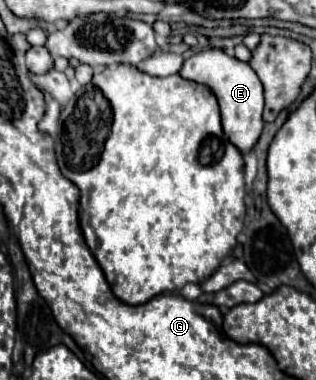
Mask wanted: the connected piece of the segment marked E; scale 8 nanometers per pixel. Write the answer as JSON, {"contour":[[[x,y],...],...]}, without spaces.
{"contour":[[[210,47],[210,49],[204,49],[204,51],[184,59],[180,75],[188,81],[196,81],[196,83],[210,87],[210,91],[216,95],[218,105],[220,105],[224,135],[242,153],[248,153],[256,145],[256,141],[262,133],[262,127],[264,127],[264,121],[262,121],[264,95],[262,95],[262,83],[256,77],[256,71],[248,63],[238,61],[236,57],[230,57],[222,49]]]}

